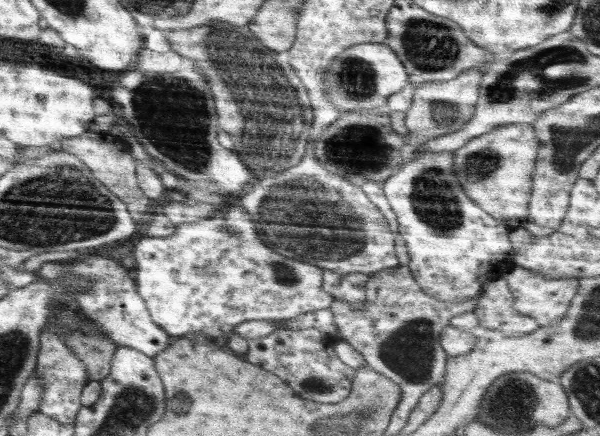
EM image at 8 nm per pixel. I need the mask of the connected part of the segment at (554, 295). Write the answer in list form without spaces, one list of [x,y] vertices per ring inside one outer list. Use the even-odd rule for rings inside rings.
[[[518,265],[512,266],[502,278],[506,279],[509,291],[515,298],[513,309],[534,318],[540,328],[556,324],[567,313],[579,286],[577,279],[549,279],[535,275],[533,271]]]

